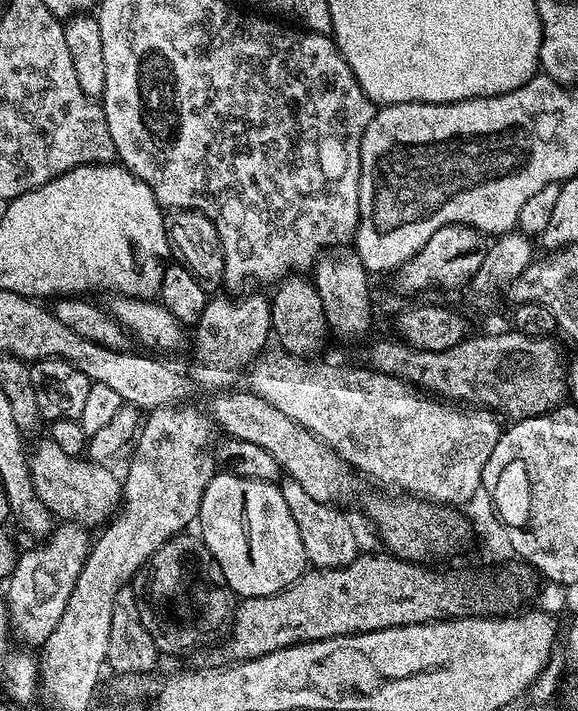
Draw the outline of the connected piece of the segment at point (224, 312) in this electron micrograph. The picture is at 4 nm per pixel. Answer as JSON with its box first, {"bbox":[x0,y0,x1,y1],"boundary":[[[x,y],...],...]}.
{"bbox":[192,294,273,364],"boundary":[[[224,294],[217,295],[209,299],[206,310],[202,310],[202,316],[194,326],[194,332],[196,340],[192,346],[192,356],[208,356],[208,364],[232,364],[232,356],[251,356],[255,361],[265,351],[264,343],[273,335],[269,297],[244,296],[241,300],[227,300]]]}

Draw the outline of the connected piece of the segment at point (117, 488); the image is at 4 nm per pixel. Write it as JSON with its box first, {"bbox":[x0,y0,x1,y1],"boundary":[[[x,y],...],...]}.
{"bbox":[28,438,122,526],"boundary":[[[51,438],[33,451],[28,465],[38,498],[48,507],[53,517],[60,522],[71,521],[79,526],[100,524],[104,526],[116,515],[122,503],[122,484],[103,463],[65,454]]]}

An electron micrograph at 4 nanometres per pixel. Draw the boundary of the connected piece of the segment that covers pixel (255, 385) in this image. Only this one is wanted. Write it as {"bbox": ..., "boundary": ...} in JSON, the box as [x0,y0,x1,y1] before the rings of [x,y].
{"bbox":[251,355,502,506],"boundary":[[[265,355],[251,369],[251,391],[258,393],[262,398],[266,398],[266,402],[270,402],[270,406],[282,410],[282,414],[286,414],[286,418],[294,418],[294,422],[306,426],[306,430],[310,430],[323,444],[330,445],[340,455],[340,459],[355,469],[357,473],[359,473],[358,471],[365,472],[366,475],[373,476],[374,479],[381,480],[384,484],[393,484],[396,490],[403,490],[413,496],[427,498],[441,506],[460,506],[456,504],[464,504],[467,500],[474,499],[476,491],[478,493],[481,491],[484,482],[484,467],[490,459],[490,450],[494,450],[502,431],[502,424],[496,421],[499,419],[491,411],[479,406],[457,406],[455,403],[445,402],[443,399],[433,398],[428,394],[421,394],[407,380],[400,380],[397,376],[387,376],[384,372],[376,371],[375,367],[372,366],[351,368],[348,364],[311,364],[313,361],[303,356],[279,355]]]}

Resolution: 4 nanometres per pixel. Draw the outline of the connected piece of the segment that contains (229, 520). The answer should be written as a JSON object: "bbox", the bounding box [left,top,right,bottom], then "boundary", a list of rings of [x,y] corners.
{"bbox":[199,470,309,597],"boundary":[[[227,470],[217,471],[202,494],[199,524],[199,535],[204,545],[218,562],[225,582],[237,597],[269,596],[281,592],[283,588],[296,583],[309,567],[306,550],[302,546],[302,534],[298,534],[290,506],[286,506],[286,498],[282,498],[275,483],[234,476]]]}

